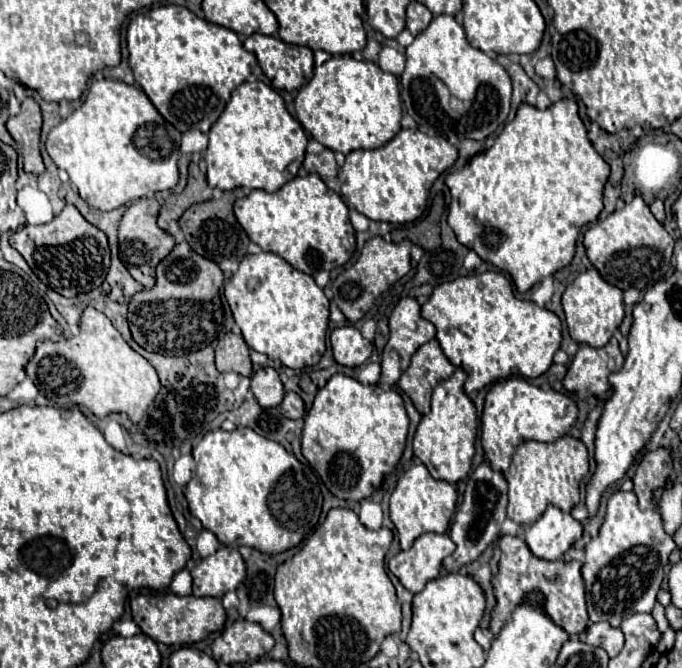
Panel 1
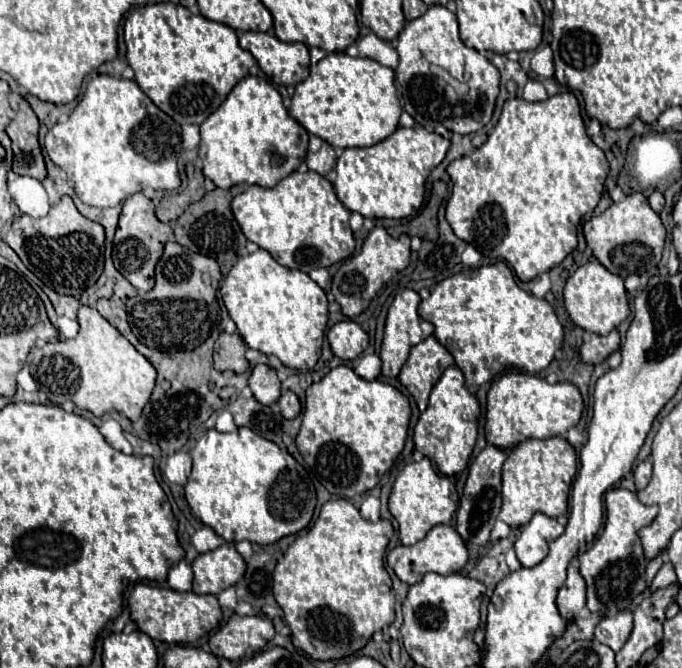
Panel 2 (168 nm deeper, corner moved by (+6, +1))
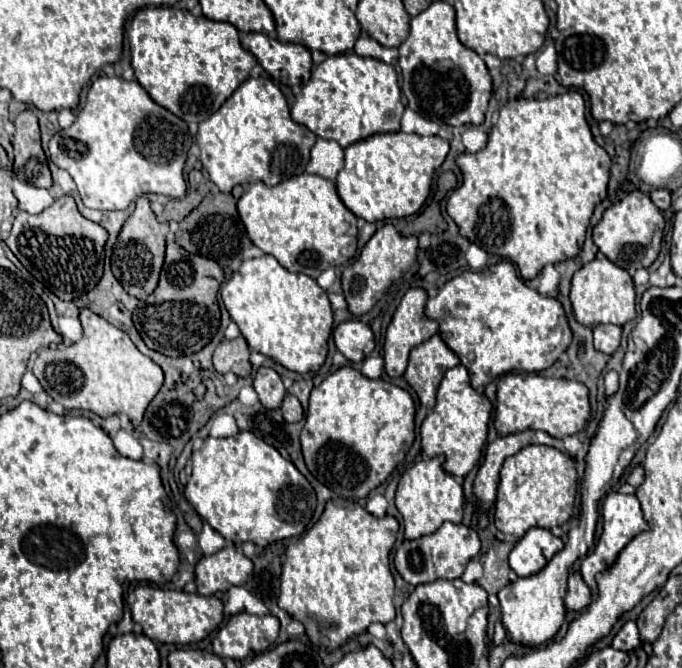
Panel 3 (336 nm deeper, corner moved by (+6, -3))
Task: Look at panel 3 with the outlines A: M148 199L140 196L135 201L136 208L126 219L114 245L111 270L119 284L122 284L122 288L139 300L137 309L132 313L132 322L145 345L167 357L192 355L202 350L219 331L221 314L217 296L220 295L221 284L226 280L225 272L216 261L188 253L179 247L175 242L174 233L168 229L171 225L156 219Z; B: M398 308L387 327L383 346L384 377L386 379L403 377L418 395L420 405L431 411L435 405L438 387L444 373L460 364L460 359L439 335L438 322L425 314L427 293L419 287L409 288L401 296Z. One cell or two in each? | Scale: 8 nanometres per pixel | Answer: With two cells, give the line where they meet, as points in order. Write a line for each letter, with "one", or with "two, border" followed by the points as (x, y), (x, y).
A: two, border (170, 231), (166, 235), (164, 260), (156, 286), (144, 300), (139, 302)
B: two, border (438, 334), (434, 333), (417, 344), (409, 352), (403, 376)

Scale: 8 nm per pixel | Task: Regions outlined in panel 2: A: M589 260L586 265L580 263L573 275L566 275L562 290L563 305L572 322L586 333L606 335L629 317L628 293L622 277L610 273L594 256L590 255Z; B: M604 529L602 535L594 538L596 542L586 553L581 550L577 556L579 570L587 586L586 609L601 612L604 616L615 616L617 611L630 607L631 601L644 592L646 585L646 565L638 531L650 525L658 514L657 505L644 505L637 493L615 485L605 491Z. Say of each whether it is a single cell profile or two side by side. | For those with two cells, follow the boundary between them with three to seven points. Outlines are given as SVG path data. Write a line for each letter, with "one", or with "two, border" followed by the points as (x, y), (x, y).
A: one
B: one

